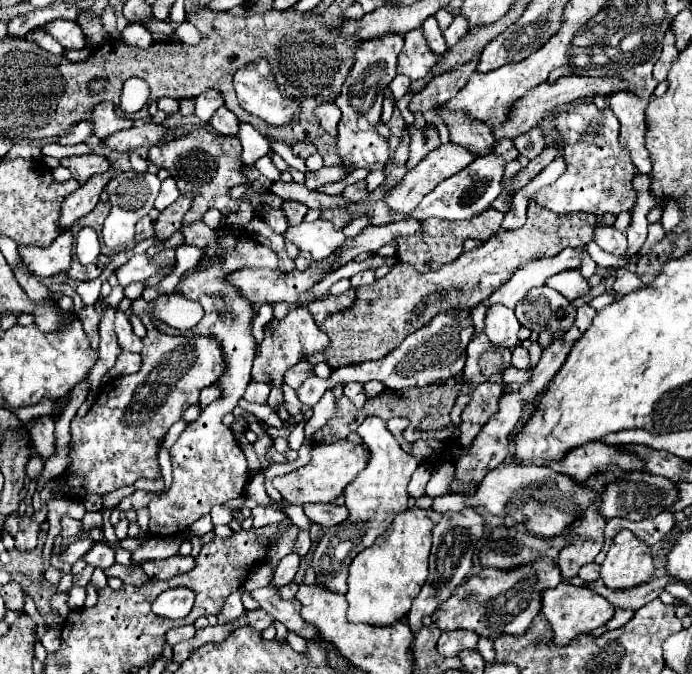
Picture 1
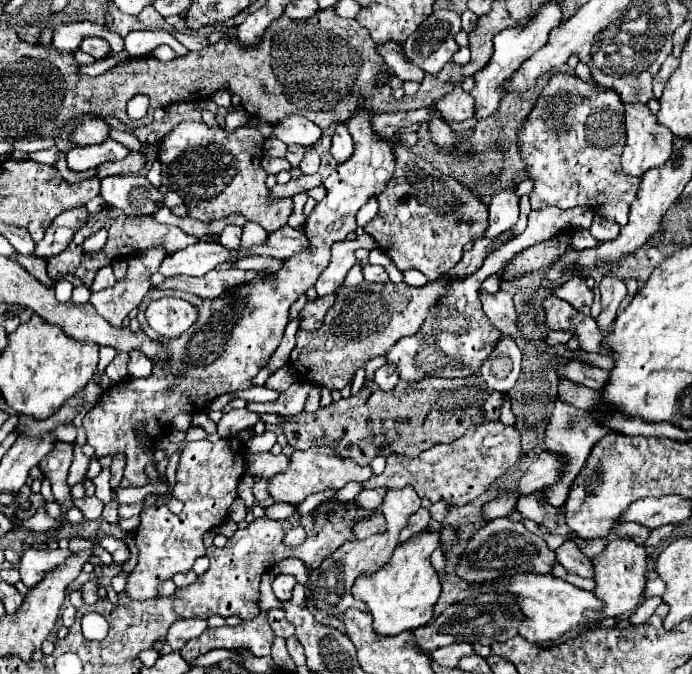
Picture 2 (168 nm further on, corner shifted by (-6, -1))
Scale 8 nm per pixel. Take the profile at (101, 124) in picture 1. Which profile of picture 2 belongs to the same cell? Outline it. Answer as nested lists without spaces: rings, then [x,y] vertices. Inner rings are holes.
[[[94,118],[94,120],[82,120],[70,134],[70,142],[76,144],[76,146],[90,146],[90,144],[100,144],[108,138],[110,134],[110,126],[100,120],[100,118]]]

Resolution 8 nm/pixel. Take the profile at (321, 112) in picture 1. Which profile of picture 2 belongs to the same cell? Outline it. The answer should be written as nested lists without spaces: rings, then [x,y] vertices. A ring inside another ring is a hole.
[[[344,124],[336,126],[336,132],[332,136],[332,148],[330,148],[330,152],[332,152],[332,156],[334,156],[334,160],[338,164],[346,162],[346,158],[352,156],[354,142],[352,142],[352,136],[350,136],[350,132],[348,132],[348,128]]]

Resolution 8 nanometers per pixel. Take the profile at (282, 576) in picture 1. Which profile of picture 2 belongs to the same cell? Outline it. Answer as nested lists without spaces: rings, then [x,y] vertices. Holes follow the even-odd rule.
[[[278,574],[276,580],[272,582],[272,588],[274,588],[274,594],[280,602],[288,602],[292,598],[292,588],[294,588],[296,580],[294,576],[288,576],[288,574]]]

